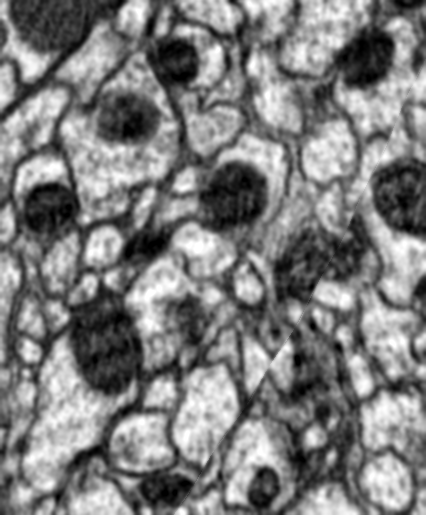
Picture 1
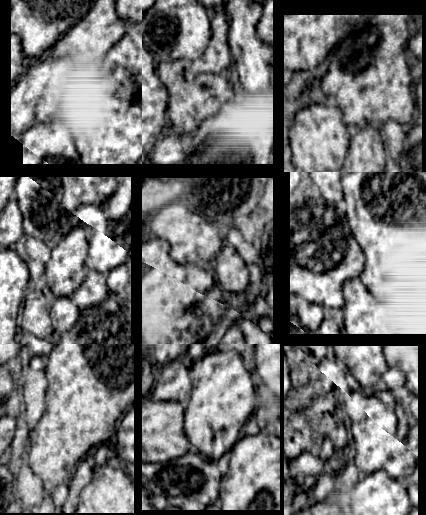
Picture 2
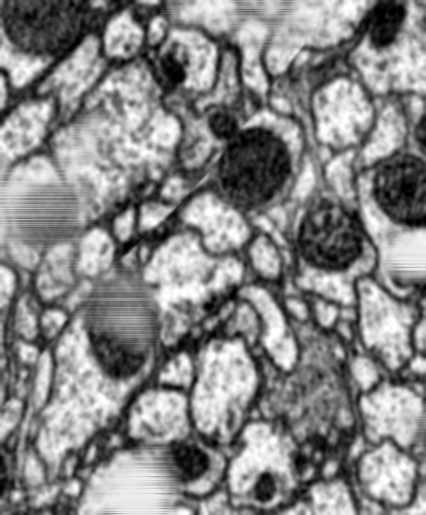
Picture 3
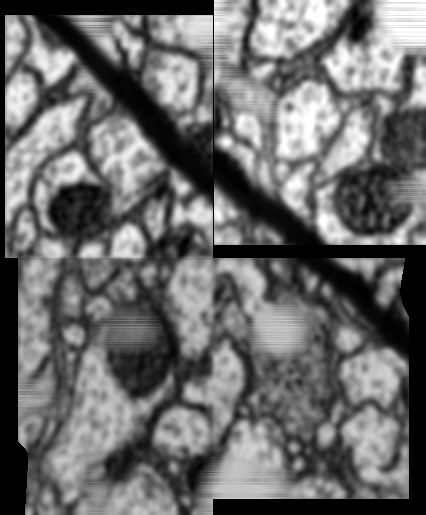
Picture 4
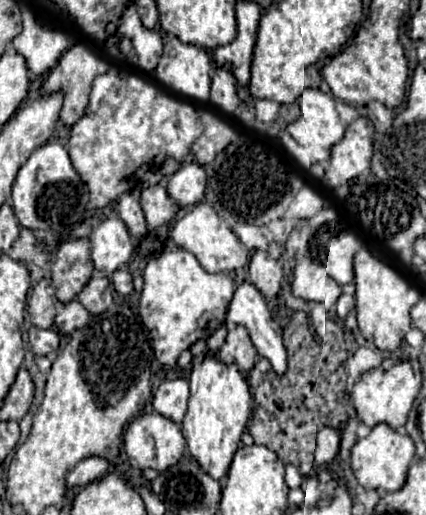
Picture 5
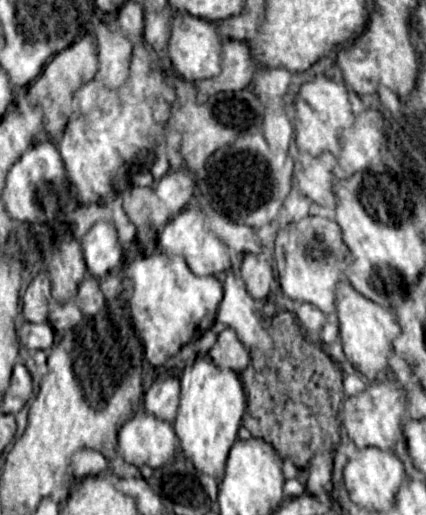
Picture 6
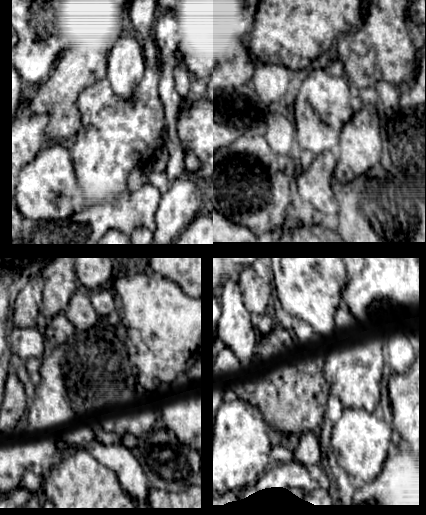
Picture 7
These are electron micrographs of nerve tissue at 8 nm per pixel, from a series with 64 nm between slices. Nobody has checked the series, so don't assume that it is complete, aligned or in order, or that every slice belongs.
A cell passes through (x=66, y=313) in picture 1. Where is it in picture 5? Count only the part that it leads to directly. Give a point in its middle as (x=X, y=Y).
(x=74, y=315)

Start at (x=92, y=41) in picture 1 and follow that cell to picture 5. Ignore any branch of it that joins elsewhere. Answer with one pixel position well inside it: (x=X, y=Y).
(x=78, y=70)

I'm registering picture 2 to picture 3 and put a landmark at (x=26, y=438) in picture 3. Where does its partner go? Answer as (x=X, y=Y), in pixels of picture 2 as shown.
(x=17, y=459)

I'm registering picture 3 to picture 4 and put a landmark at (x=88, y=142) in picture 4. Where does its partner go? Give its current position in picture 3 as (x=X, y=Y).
(x=51, y=151)

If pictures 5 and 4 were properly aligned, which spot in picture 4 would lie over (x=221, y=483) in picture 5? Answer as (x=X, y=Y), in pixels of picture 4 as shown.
(x=218, y=456)

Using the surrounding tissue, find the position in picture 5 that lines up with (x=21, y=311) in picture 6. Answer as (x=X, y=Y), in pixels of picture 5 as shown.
(x=27, y=315)

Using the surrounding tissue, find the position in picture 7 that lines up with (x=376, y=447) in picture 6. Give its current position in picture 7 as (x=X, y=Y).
(x=363, y=412)

